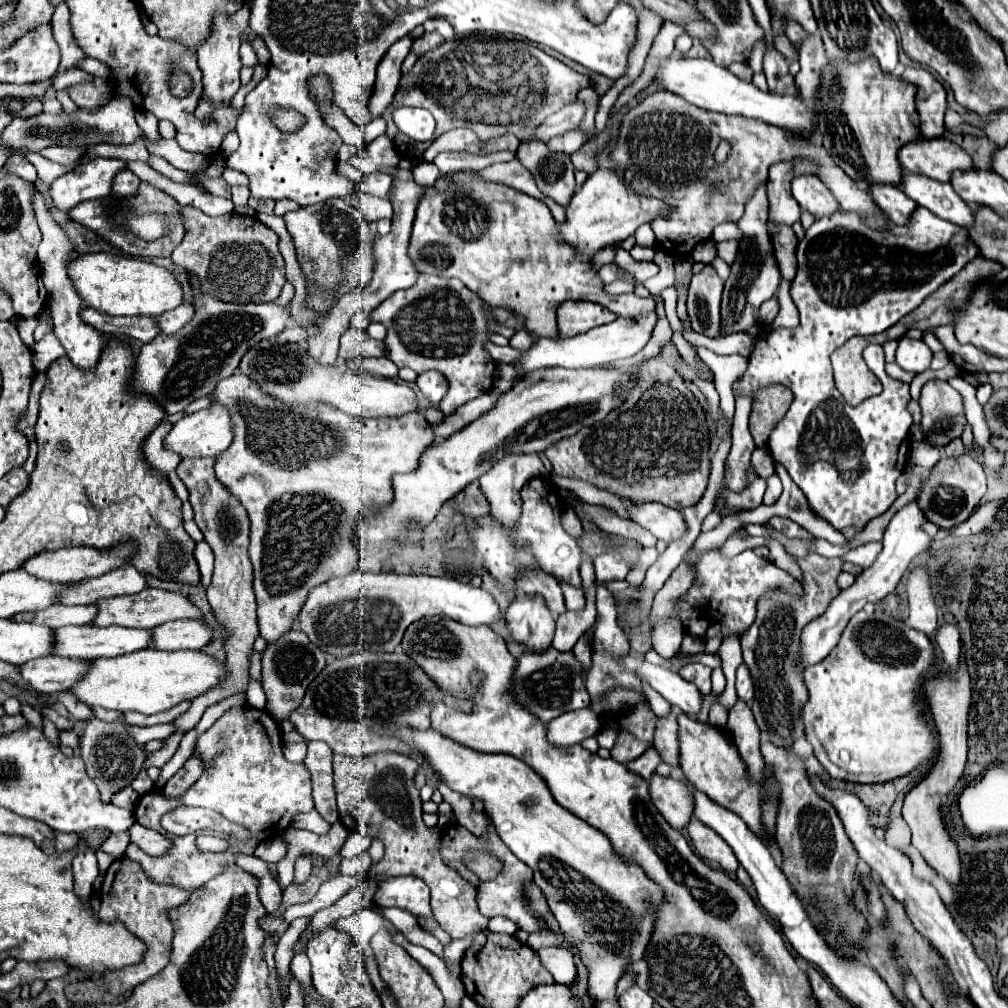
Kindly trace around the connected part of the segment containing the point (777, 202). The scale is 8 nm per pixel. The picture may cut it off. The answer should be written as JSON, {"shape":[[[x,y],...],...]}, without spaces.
{"shape":[[[775,163],[769,169],[767,181],[767,197],[769,197],[769,223],[773,225],[793,225],[799,221],[801,209],[793,195],[789,193],[789,185],[795,177],[793,163]]]}

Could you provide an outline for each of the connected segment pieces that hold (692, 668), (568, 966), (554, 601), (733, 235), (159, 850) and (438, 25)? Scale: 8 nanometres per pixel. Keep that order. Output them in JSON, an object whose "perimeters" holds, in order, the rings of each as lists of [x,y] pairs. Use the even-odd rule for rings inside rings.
{"perimeters":[[[[689,663],[679,671],[679,675],[685,681],[693,681],[703,695],[711,693],[711,669],[709,667],[705,667],[701,663]]],[[[541,947],[541,949],[537,949],[537,955],[541,957],[541,963],[545,965],[545,969],[553,975],[555,983],[569,985],[575,981],[577,969],[575,969],[573,957],[565,949]]],[[[521,573],[521,581],[517,581],[517,591],[523,593],[539,593],[545,597],[547,607],[553,613],[565,613],[565,603],[563,603],[563,593],[555,577],[549,577],[549,573]]],[[[723,223],[717,225],[715,229],[715,241],[723,241],[723,239],[745,239],[745,233],[741,233],[741,229],[737,229],[737,223]]],[[[133,823],[129,827],[129,837],[131,837],[133,843],[137,843],[149,855],[163,855],[171,847],[169,839],[165,839],[157,831],[147,829],[147,827],[139,825],[139,823]]],[[[429,19],[425,25],[425,31],[437,31],[437,33],[441,33],[447,41],[449,39],[453,39],[455,37],[455,33],[453,33],[453,27],[445,21],[445,19]]]]}

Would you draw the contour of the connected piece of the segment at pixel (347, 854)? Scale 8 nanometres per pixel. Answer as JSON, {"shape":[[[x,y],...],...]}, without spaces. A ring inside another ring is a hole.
{"shape":[[[351,831],[343,849],[341,849],[341,859],[351,859],[351,857],[357,857],[365,851],[369,851],[369,845],[371,845],[371,839],[365,837],[363,833],[359,831]]]}

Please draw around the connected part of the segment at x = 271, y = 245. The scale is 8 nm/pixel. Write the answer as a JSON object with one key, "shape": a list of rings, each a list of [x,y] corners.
{"shape":[[[183,207],[181,219],[185,237],[173,251],[173,261],[185,271],[195,273],[201,289],[227,303],[269,303],[275,301],[285,285],[285,261],[279,251],[279,237],[253,217],[237,213],[209,217],[195,207]]]}

